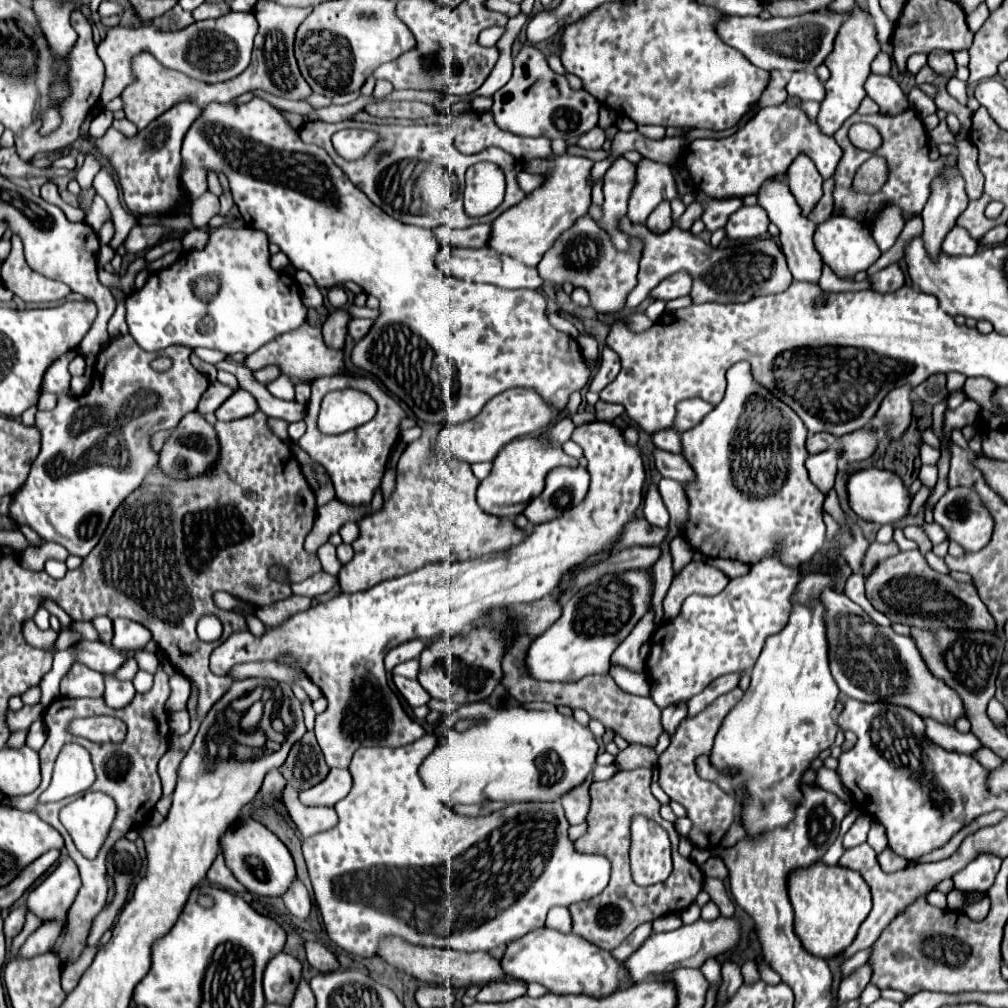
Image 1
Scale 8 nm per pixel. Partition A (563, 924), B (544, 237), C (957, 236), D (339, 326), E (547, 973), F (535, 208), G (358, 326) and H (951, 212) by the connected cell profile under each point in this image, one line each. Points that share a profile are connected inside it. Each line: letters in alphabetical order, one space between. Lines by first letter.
A
B F
C
D
E
G
H

